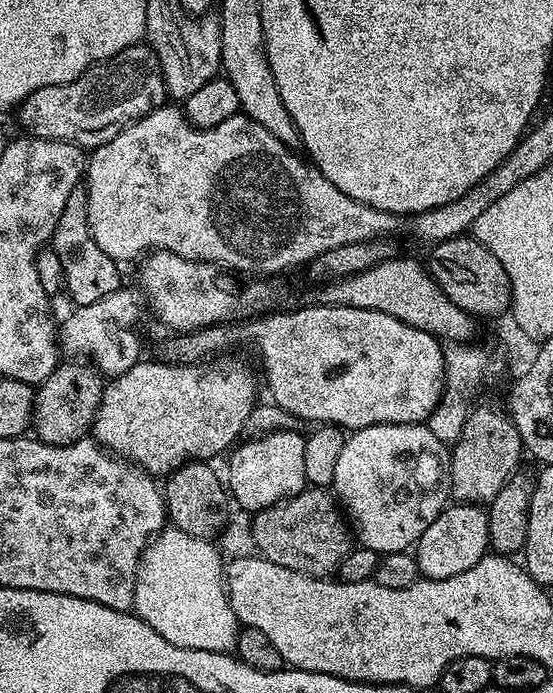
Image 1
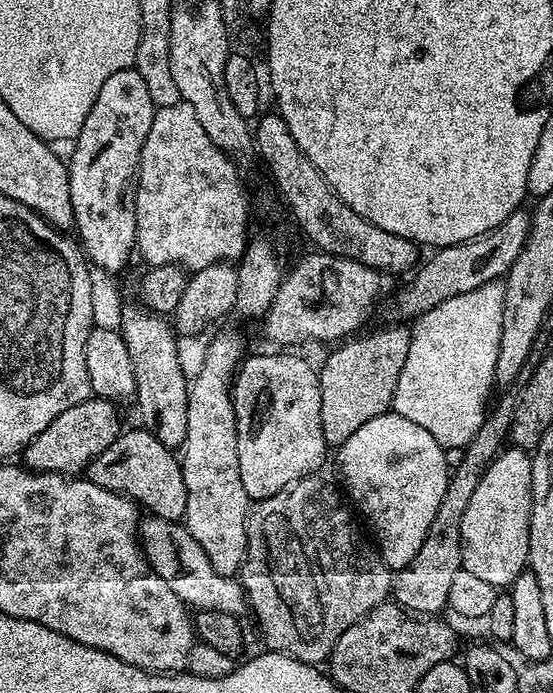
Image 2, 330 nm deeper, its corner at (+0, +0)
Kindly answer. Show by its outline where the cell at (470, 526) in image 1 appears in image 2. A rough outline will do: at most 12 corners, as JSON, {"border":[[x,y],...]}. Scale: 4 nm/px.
{"border":[[508,446],[462,514],[460,562],[507,589],[528,568],[532,457]]}

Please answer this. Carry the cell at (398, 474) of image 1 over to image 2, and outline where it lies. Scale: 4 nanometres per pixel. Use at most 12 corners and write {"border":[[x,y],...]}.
{"border":[[389,410],[339,445],[347,499],[389,570],[446,494],[446,449]]}

